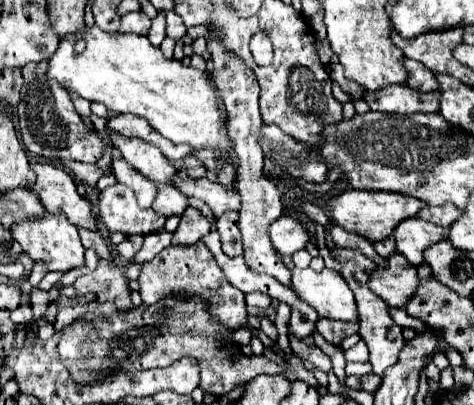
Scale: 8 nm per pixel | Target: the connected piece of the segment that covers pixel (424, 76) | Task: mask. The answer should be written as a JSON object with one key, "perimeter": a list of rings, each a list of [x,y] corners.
{"perimeter":[[[404,60],[404,66],[408,66],[410,78],[408,78],[408,86],[416,88],[416,90],[438,90],[438,82],[434,78],[434,74],[430,72],[430,68],[426,68],[424,64],[416,62],[416,60]]]}

